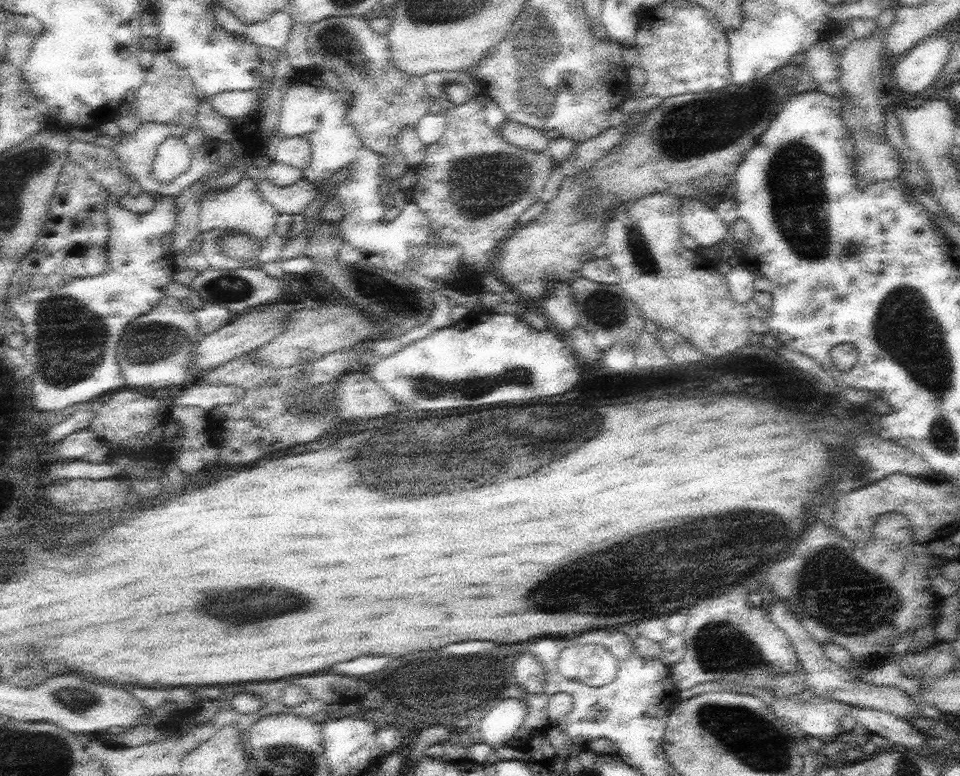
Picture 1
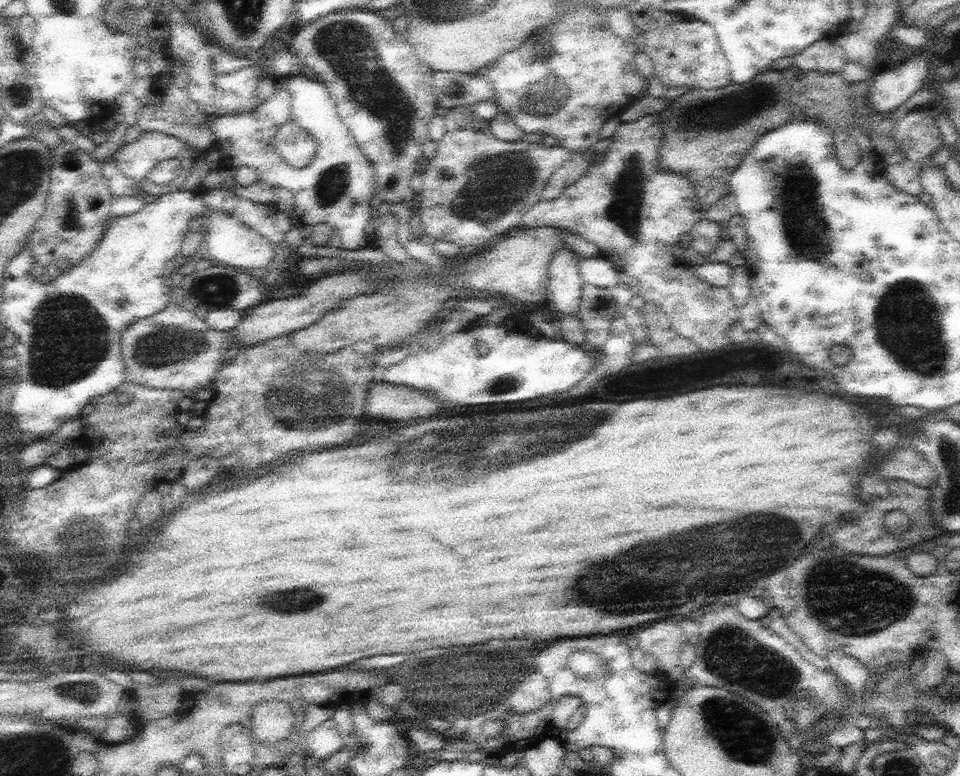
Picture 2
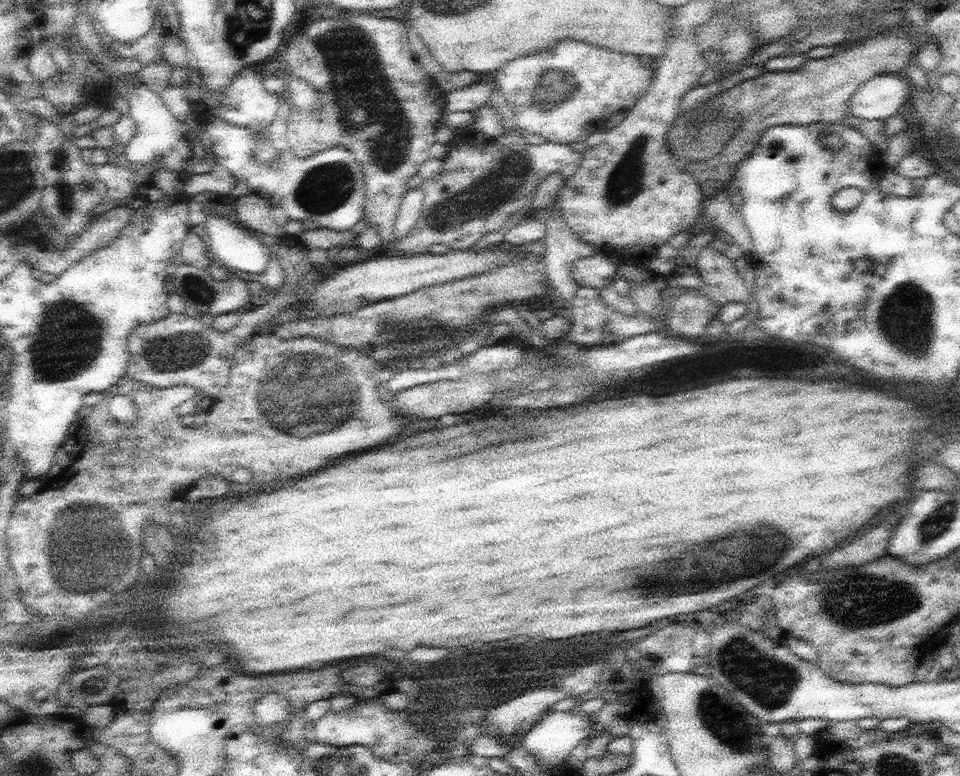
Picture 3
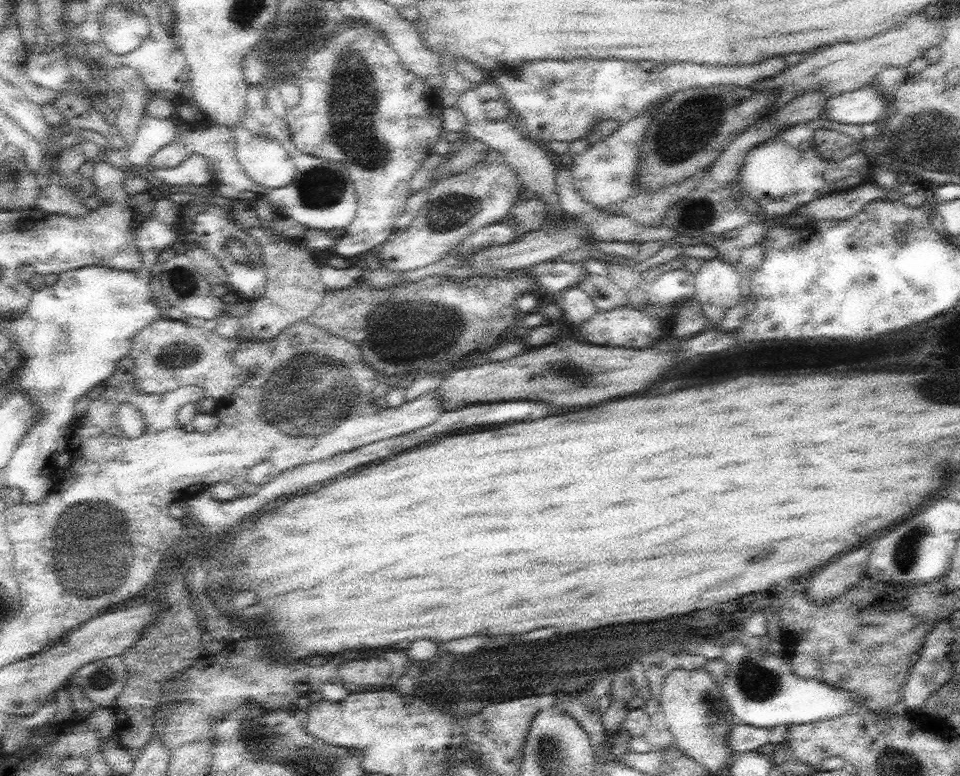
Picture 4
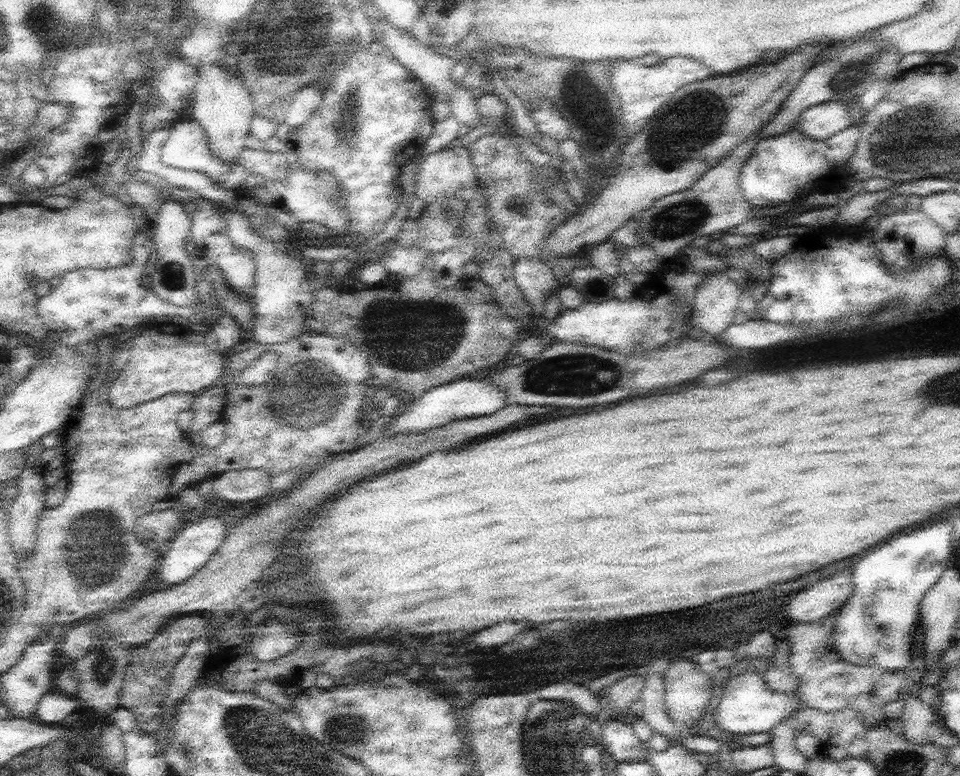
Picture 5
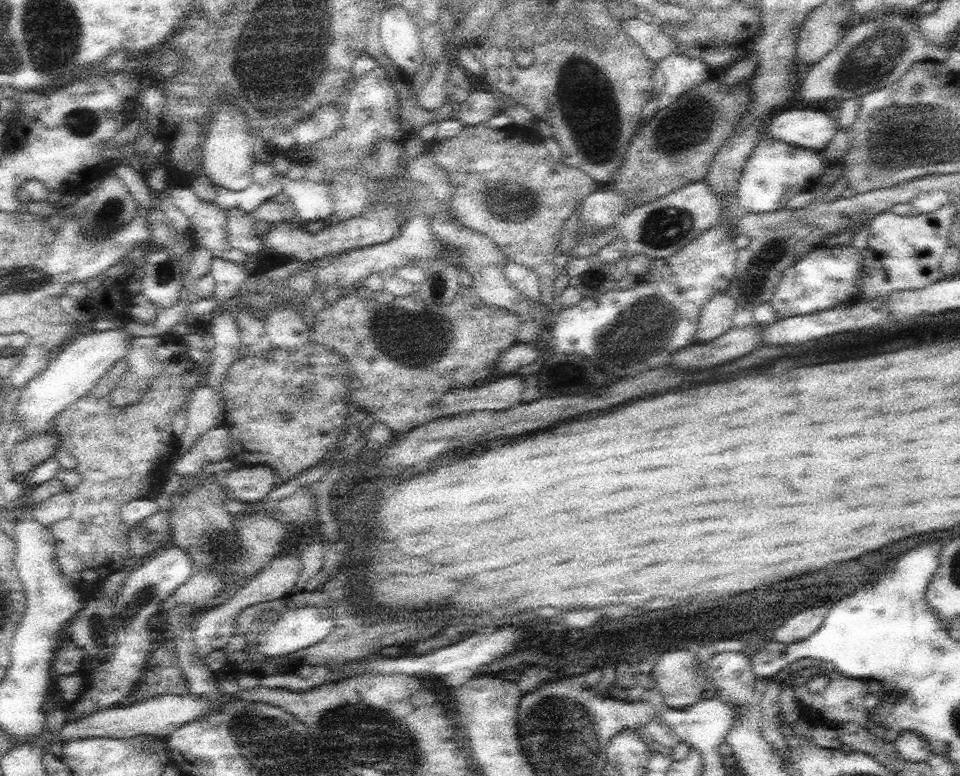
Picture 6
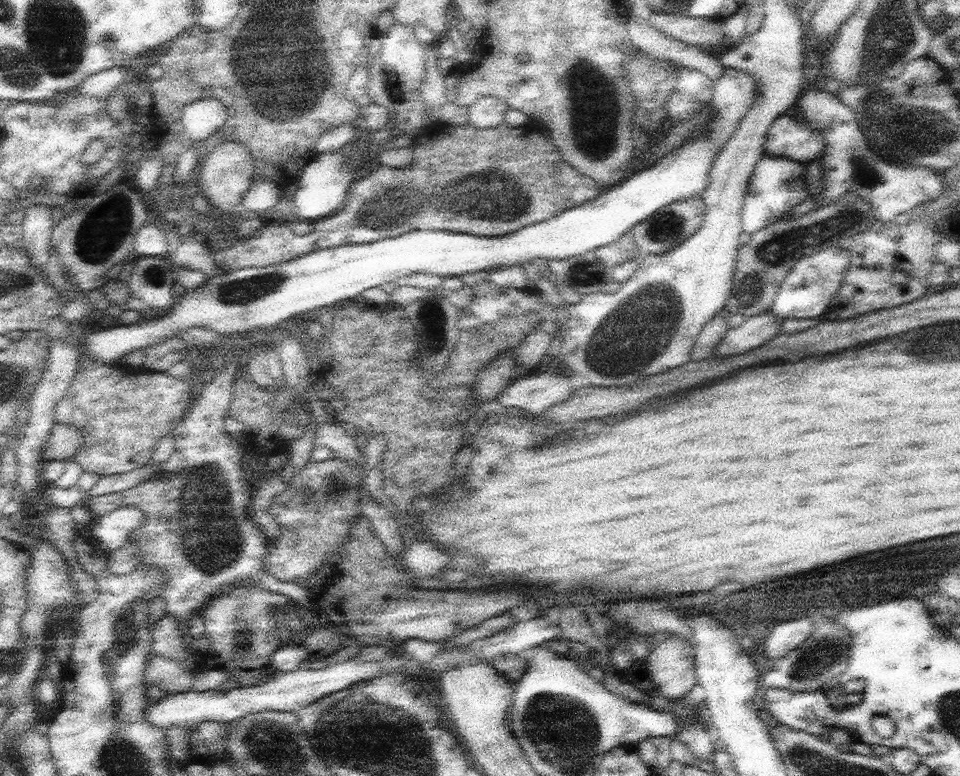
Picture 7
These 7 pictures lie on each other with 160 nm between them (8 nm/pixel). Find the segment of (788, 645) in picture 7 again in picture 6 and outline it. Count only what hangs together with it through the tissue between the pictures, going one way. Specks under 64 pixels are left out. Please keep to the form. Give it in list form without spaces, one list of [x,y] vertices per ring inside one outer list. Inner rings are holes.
[[[824,602],[822,606],[805,608],[799,614],[794,614],[792,618],[786,620],[782,626],[779,626],[775,630],[773,638],[781,642],[784,647],[806,640],[822,626],[832,606],[833,604],[830,602]]]

